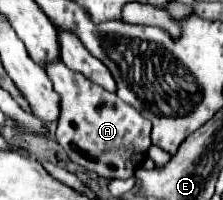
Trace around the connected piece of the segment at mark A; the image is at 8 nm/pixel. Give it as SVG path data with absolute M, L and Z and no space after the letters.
M61 60L49 64L47 76L51 78L55 92L61 96L61 118L55 134L67 156L75 164L97 172L103 178L133 178L151 146L151 124L117 98L117 94L111 94L83 74L69 70Z

